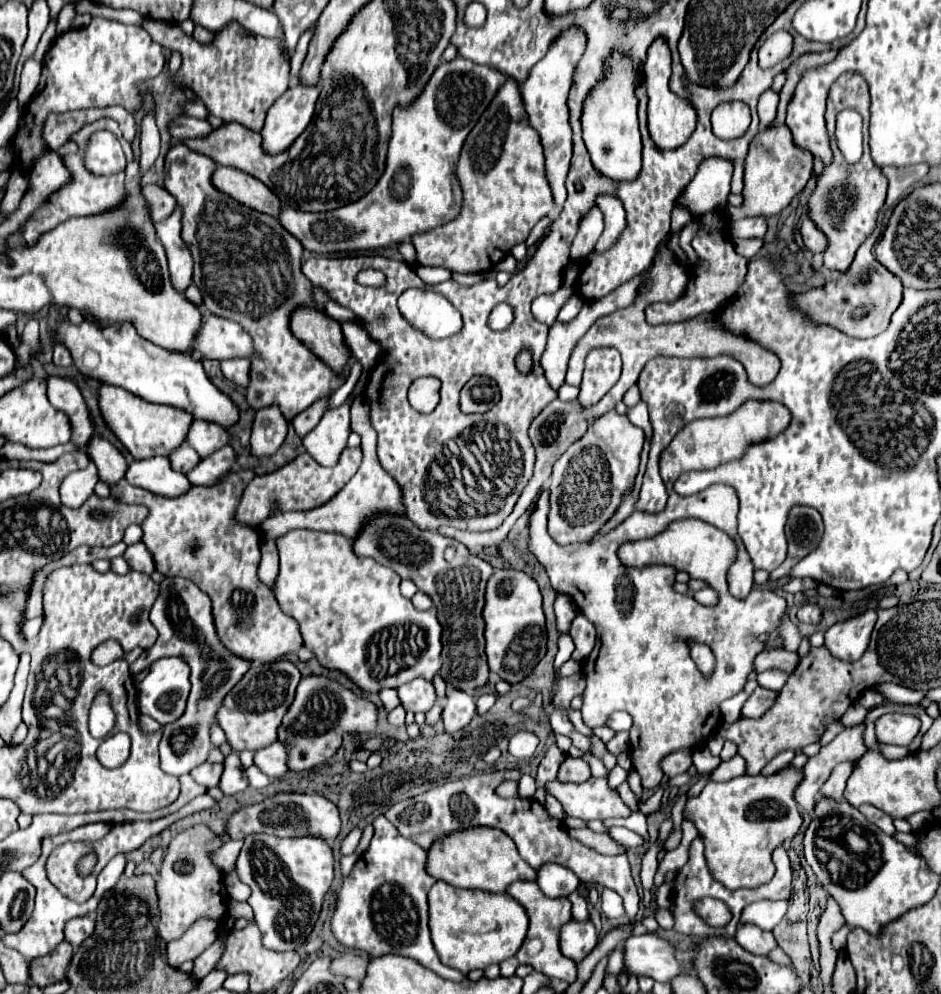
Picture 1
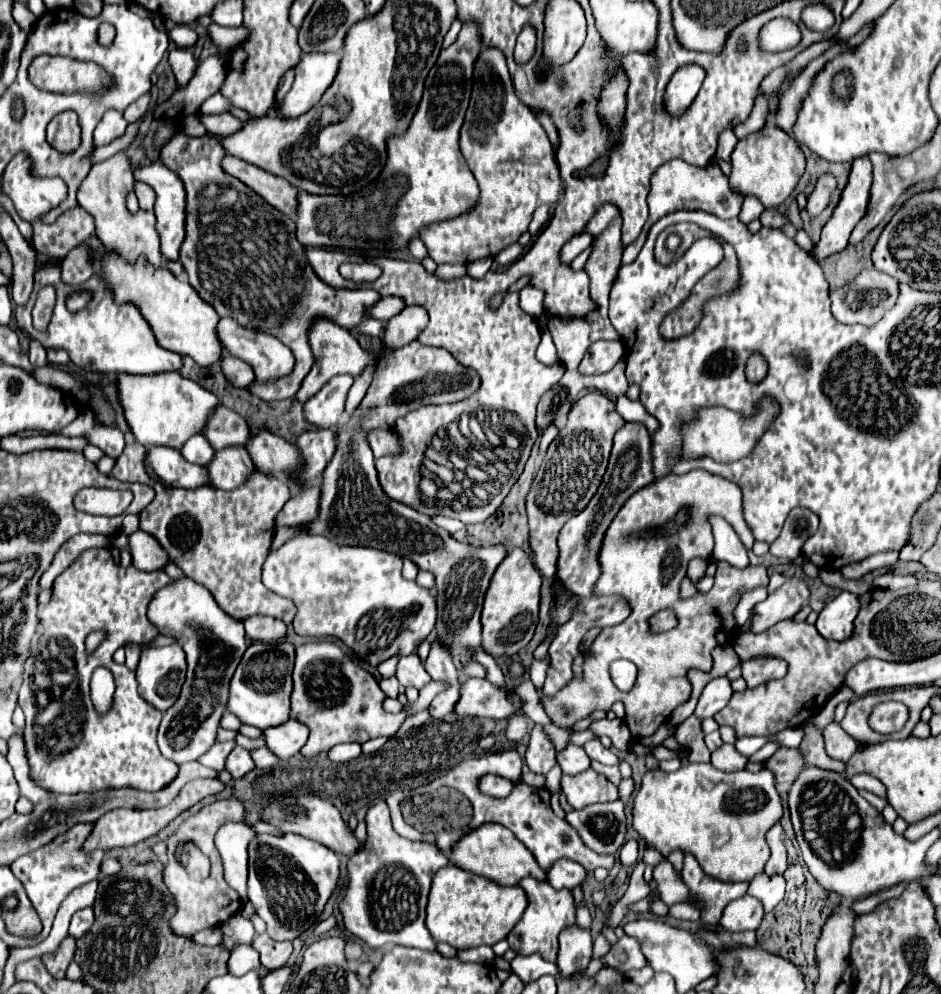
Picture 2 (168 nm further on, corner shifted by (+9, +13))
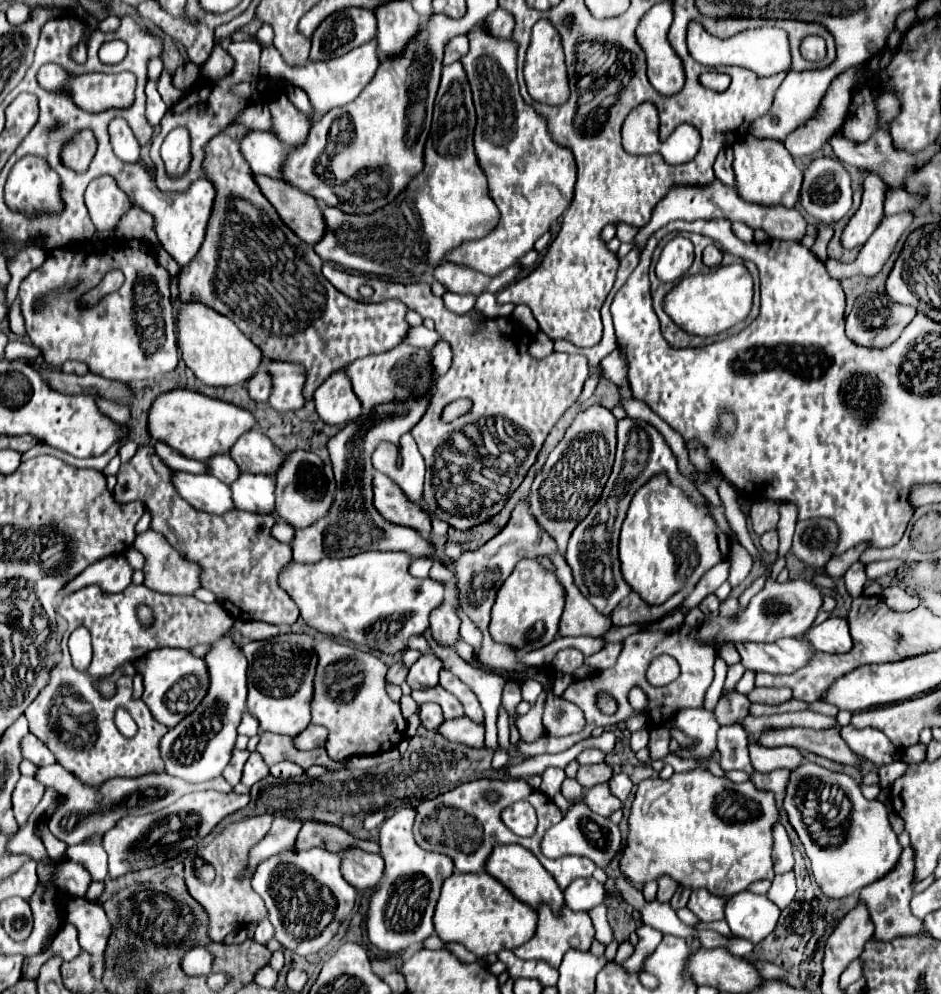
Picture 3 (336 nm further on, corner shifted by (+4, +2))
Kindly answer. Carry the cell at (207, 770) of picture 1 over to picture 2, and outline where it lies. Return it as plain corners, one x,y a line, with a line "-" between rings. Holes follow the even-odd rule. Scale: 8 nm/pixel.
217,742
205,756
201,756
201,764
205,764
205,766
209,766
209,768
215,768
217,772
221,772
221,770
225,770
225,760
227,760
227,756
229,756
229,752
235,748
237,744
235,742

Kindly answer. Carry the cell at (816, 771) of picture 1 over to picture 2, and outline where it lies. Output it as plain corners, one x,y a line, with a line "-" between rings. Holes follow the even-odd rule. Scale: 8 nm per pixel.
779,748
769,760
763,762
763,766
775,774
775,782
777,782
775,786
785,804
789,784
797,778
797,772
801,772
801,768
805,766
803,756
799,754
797,748

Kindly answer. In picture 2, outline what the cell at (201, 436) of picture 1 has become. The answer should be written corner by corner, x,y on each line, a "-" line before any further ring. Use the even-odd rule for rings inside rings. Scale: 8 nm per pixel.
217,406
217,412
209,418
205,436
213,442
213,448
223,450
229,446
245,446
251,440
251,428
241,414
225,406

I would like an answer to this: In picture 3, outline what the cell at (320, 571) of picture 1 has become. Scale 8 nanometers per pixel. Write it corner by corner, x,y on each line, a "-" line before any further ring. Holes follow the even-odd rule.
368,551
354,557
324,557
318,563
290,561
278,579
294,599
308,627
366,645
386,655
408,649
412,635
424,635
430,627
430,611
442,603
444,587
432,579
414,579
408,573
410,555

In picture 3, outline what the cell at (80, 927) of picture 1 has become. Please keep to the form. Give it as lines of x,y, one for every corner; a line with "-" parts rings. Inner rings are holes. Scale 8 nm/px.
82,897
68,899
68,903
64,905
64,919
76,925
78,943
84,951
88,951
92,957
104,955
110,937
110,923
100,905

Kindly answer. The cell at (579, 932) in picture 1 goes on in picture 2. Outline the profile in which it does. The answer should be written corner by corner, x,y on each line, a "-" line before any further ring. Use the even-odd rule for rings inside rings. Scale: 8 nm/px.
573,926
561,932
557,968
563,978
569,978
585,970
591,962
591,956
593,956
593,942
591,942
589,930

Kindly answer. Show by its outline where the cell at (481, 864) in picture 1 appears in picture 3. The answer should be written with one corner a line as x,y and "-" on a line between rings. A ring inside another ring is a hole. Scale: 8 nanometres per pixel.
522,845
494,847
494,851
490,853
490,859
486,859
486,873
498,879
508,891
512,891
526,905
538,907
538,903
548,903
554,911
558,911
564,905
562,889
558,887
558,883
554,883
554,877

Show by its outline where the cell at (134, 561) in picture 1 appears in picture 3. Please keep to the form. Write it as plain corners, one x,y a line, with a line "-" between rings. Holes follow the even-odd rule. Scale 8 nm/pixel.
148,529
146,533
136,537
134,547
146,559
142,571
144,571
144,585
148,589
160,591
160,593
172,593
172,595
192,595
200,587
200,569
194,563
180,557
178,551
170,547
170,543
166,543
166,539
160,533
154,533
152,529

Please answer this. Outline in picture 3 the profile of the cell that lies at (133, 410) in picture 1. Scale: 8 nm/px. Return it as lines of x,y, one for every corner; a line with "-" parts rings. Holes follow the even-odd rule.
172,389
168,393
158,395
148,411
150,439
162,441
180,455
198,461
204,461
218,453
228,453
228,449
236,443
236,439
244,431
252,429
252,425
254,417
250,411
188,389

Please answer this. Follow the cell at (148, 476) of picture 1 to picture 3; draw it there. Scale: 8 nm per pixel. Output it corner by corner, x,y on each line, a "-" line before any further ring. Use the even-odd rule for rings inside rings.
174,471
172,483
174,489
178,489
178,495
182,495
182,499
186,499
192,507
200,511
220,515
234,507
230,497
230,487
206,473
194,475
184,471

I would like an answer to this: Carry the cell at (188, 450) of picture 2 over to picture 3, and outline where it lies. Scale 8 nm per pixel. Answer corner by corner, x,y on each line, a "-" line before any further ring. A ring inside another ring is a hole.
216,455
216,457
210,457
206,459
206,473
220,479
222,483
230,485
238,479
240,475
240,469
236,467
236,463
230,459
230,455

